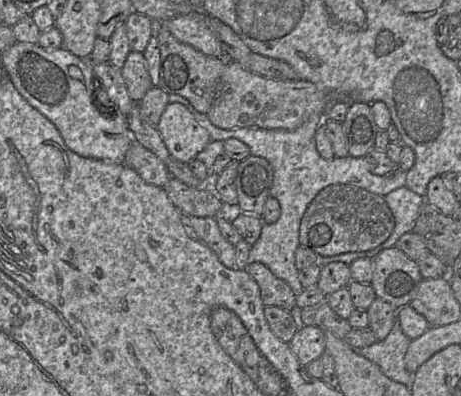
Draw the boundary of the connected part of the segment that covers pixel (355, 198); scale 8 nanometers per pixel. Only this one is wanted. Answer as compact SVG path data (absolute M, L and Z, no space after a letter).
M332 184L310 202L301 219L299 243L321 256L373 249L390 236L395 220L385 199L355 184Z

